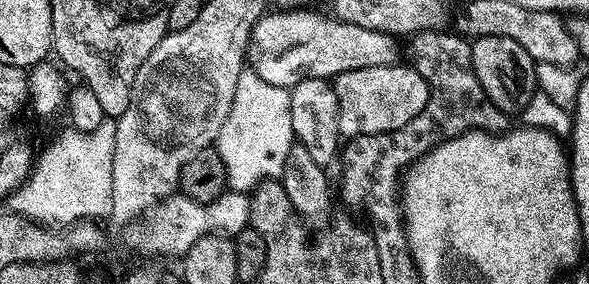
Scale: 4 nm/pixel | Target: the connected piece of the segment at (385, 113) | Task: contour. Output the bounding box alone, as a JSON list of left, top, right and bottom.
[333,65,429,139]

